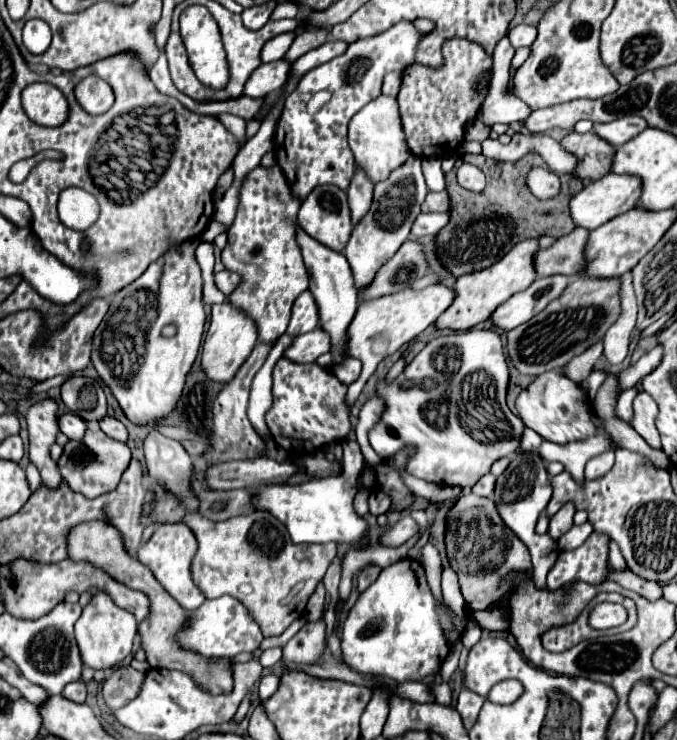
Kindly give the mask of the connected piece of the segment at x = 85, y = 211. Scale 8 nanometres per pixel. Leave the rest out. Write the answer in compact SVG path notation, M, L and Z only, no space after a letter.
M69 187L59 195L59 219L65 227L85 231L97 221L97 217L99 203L91 193L79 187Z

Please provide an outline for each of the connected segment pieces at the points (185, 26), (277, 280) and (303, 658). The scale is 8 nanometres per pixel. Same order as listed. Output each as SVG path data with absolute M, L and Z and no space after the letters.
M192 5L187 7L179 18L180 34L187 47L187 55L189 55L189 63L197 75L197 79L201 83L205 83L205 87L217 91L217 89L225 89L225 83L229 83L229 65L225 59L225 51L223 51L223 43L221 43L221 35L219 35L219 27L215 23L215 19L209 15L207 7L203 5Z
M277 163L273 167L257 165L243 179L237 215L227 231L227 245L221 253L221 261L225 269L241 275L241 283L229 295L229 303L253 319L257 343L273 343L285 333L291 305L309 285L301 247L297 247L299 207L301 199L289 191L289 183L285 183L285 175Z
M305 623L297 635L283 647L283 659L299 665L313 665L323 657L325 623Z

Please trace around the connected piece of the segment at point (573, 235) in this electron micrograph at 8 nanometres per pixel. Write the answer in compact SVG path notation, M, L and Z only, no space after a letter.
M583 227L573 229L569 235L559 237L549 249L541 249L535 255L535 269L539 277L547 275L581 275L581 263L585 263L585 239L589 231Z

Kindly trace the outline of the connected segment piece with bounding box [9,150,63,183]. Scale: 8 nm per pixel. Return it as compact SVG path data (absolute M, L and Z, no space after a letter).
M45 150L31 158L21 160L13 165L9 171L9 179L13 183L20 183L30 173L31 169L45 159L62 159L63 155L54 150Z

